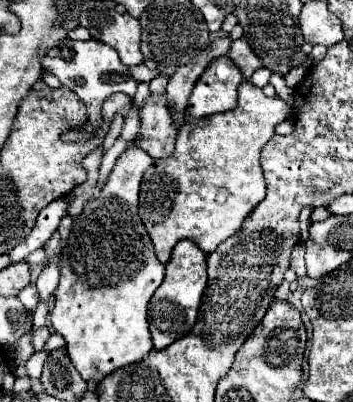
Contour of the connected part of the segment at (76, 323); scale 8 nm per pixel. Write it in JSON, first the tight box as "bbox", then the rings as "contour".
{"bbox":[51,138,165,384],"contour":[[[135,138],[117,158],[113,172],[99,196],[85,204],[85,210],[75,220],[71,236],[63,248],[61,280],[55,292],[55,306],[51,310],[51,326],[57,334],[65,338],[69,358],[85,382],[93,380],[99,384],[105,376],[113,374],[115,370],[141,362],[153,350],[147,320],[147,304],[165,278],[165,266],[157,260],[151,238],[137,214],[139,184],[143,172],[151,164],[151,154],[147,154],[139,146],[139,138]]]}

